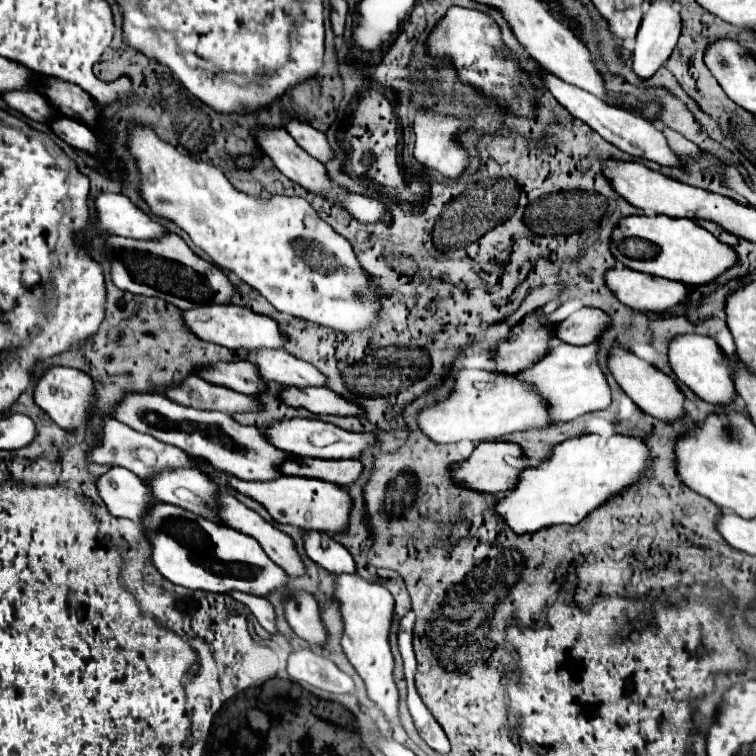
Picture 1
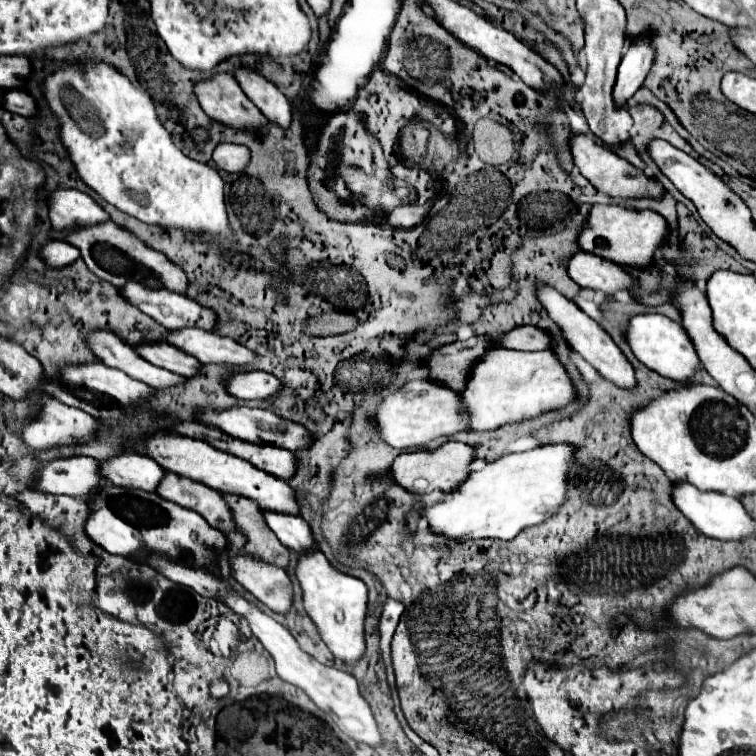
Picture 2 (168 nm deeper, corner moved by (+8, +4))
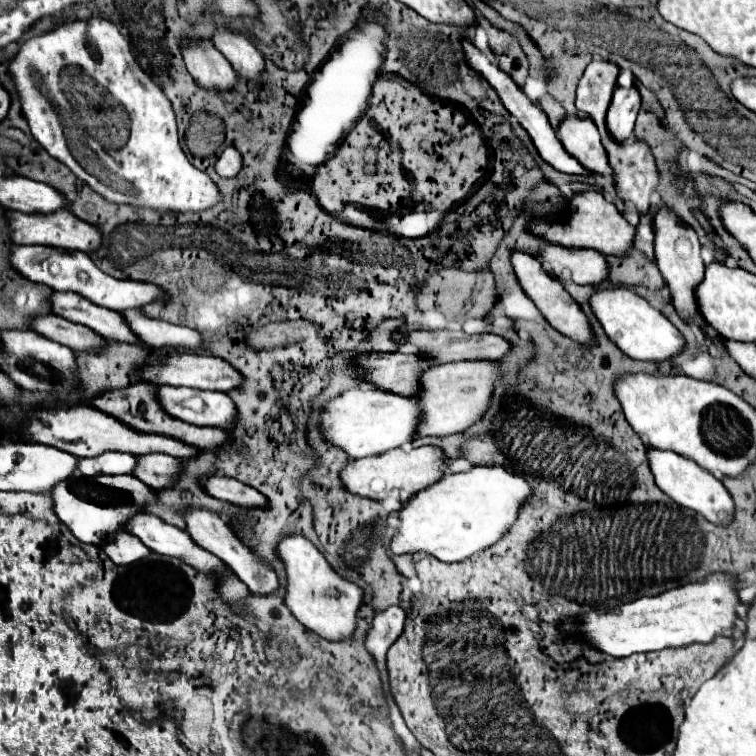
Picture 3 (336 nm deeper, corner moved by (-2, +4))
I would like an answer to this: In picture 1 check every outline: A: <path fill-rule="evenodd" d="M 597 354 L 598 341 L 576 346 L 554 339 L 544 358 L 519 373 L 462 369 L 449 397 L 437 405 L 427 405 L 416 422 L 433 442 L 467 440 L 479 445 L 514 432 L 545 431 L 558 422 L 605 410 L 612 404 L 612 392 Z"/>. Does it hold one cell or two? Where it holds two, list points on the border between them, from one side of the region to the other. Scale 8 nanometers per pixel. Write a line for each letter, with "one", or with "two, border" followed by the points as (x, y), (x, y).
A: two, border (516, 373), (521, 379), (531, 383), (544, 398), (548, 404), (550, 416), (555, 423)

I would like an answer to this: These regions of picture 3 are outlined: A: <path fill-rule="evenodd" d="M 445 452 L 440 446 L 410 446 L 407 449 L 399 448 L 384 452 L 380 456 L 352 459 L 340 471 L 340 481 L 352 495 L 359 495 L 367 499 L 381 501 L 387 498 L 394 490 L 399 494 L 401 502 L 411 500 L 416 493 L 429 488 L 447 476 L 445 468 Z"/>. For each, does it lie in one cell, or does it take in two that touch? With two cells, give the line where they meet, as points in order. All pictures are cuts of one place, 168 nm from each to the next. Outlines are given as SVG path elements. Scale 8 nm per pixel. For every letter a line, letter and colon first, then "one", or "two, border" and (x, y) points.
A: one

